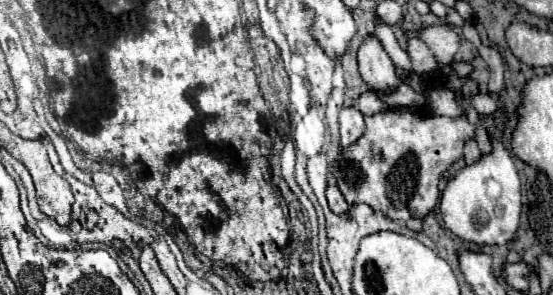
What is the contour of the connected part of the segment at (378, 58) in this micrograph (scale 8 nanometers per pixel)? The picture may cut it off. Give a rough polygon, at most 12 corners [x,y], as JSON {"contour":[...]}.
{"contour":[[370,35],[358,49],[360,75],[374,93],[402,79],[382,43]]}

